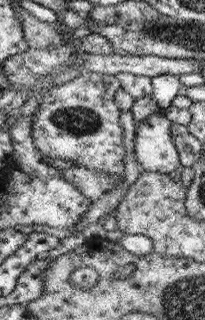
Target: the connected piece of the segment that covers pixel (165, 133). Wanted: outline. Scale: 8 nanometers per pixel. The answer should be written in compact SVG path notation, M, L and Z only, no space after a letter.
M153 113L135 128L134 152L137 163L146 172L169 175L181 166L171 137L171 124L160 113Z

